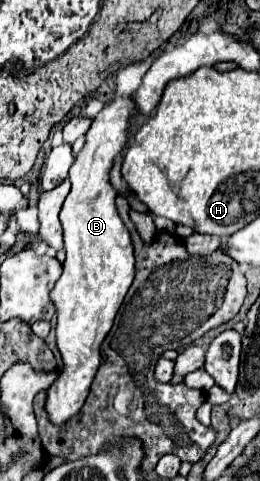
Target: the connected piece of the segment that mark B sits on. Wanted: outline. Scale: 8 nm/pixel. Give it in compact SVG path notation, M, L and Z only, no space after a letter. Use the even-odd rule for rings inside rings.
M130 96L118 98L108 104L92 122L86 144L74 158L68 180L72 184L60 212L64 230L66 260L62 276L54 284L50 298L56 306L56 346L62 356L62 370L54 384L46 390L46 414L54 426L66 424L84 406L90 384L102 362L100 344L110 332L116 312L124 302L124 296L134 280L134 250L132 240L122 224L114 198L116 190L108 182L112 160L122 152L126 144L126 132L134 104Z

